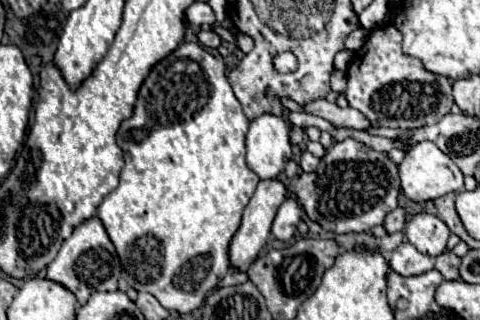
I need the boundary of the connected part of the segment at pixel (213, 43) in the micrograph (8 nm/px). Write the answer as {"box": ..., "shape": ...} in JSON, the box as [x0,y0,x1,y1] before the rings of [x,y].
{"box":[197,31,221,49],"shape":[[[199,31],[197,37],[199,37],[199,43],[201,43],[203,47],[217,49],[217,47],[221,45],[221,37],[219,37],[215,31]]]}

